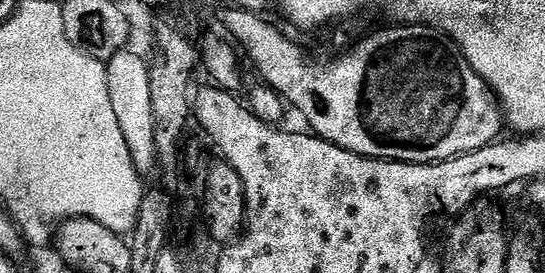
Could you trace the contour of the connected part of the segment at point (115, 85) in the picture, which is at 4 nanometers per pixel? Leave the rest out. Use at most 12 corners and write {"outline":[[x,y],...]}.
{"outline":[[121,50],[105,63],[125,153],[157,171],[147,59]]}

